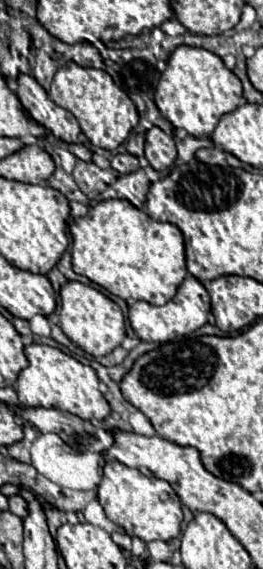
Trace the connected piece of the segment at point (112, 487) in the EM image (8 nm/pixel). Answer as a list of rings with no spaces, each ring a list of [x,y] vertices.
[[[110,459],[104,465],[102,483],[98,485],[98,501],[112,523],[124,527],[126,533],[136,535],[144,543],[150,543],[154,539],[170,541],[180,535],[182,503],[170,483],[158,477],[146,477],[138,469],[126,467],[116,459]]]

